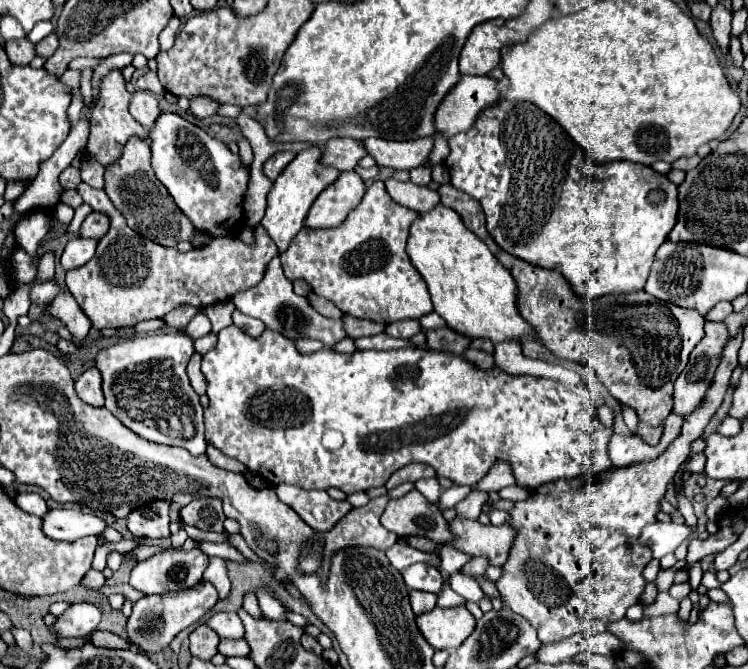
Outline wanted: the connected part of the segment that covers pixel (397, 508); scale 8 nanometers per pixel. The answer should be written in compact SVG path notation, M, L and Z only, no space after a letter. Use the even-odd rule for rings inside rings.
M416 489L400 499L390 499L380 521L396 535L420 535L436 543L448 543L454 539L450 525L438 507L428 503Z

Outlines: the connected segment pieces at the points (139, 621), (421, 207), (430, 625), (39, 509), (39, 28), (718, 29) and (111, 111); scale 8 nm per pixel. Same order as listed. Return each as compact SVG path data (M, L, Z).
M202 579L200 583L196 583L196 587L184 589L184 591L166 591L162 595L146 595L140 601L134 603L132 615L128 617L126 623L126 631L132 643L136 643L142 651L160 651L164 647L170 645L170 641L184 631L186 627L190 627L192 623L196 623L198 619L202 619L208 611L212 611L212 607L218 603L218 591L216 587Z
M386 179L384 181L386 185L386 191L388 195L398 203L398 205L404 205L404 207L410 207L418 213L426 213L430 211L438 201L440 201L440 195L428 187L420 187L420 185L414 185L410 181L402 183L402 181L396 181L396 179Z
M434 607L430 613L418 615L416 625L424 635L424 639L434 649L452 651L460 647L466 635L474 631L476 619L468 613L466 607L452 607L452 609Z
M22 493L16 497L16 505L22 509L22 511L28 511L30 515L44 515L48 511L48 505L46 501L38 495L38 493Z
M42 21L42 23L38 23L38 25L28 33L28 39L30 39L32 43L38 43L38 41L44 39L46 35L50 35L52 31L54 31L52 23L50 23L50 21Z
M722 3L712 7L710 25L712 25L714 39L718 41L722 53L728 53L728 45L730 45L730 21L732 21L732 11L728 11Z
M116 69L112 73L108 73L102 81L100 81L100 101L98 105L92 109L92 127L90 127L90 157L94 157L100 165L108 167L112 163L116 163L116 159L120 159L124 143L132 137L144 139L148 141L148 131L130 115L128 111L130 105L130 93L126 89L126 81L122 77L122 73Z

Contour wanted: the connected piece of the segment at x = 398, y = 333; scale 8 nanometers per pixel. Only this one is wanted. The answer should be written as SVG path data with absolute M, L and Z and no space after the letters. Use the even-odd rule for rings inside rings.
M406 319L406 321L396 321L396 323L390 323L386 325L384 333L390 335L390 337L400 337L400 339L410 339L412 335L416 335L418 331L422 331L420 327L420 321L412 321L412 319Z

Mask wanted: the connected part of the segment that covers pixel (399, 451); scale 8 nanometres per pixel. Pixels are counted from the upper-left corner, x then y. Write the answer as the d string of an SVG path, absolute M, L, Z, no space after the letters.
M230 325L218 333L216 349L212 349L210 353L202 357L202 373L208 381L208 397L210 397L210 407L204 411L206 441L216 445L228 457L234 457L240 463L244 463L248 469L256 471L270 487L276 487L278 483L290 483L290 485L298 485L304 489L336 487L344 493L368 491L372 487L384 485L394 471L410 463L426 463L436 469L436 475L448 477L456 485L476 485L496 461L506 461L510 463L518 485L534 491L536 487L542 487L544 483L550 483L556 479L572 479L584 473L602 473L612 467L610 457L608 457L608 441L610 441L612 429L606 429L604 425L600 427L596 407L592 407L588 399L584 405L584 399L578 393L574 393L570 387L562 385L556 379L508 375L498 367L484 371L472 365L470 361L466 361L462 355L454 355L448 351L432 351L426 347L424 349L404 347L404 349L390 349L390 351L356 351L352 355L344 355L334 349L320 349L316 353L302 355L296 351L292 339L286 339L284 335L278 335L276 331L266 329L262 337L254 339L246 335L244 331L240 331L236 325Z

